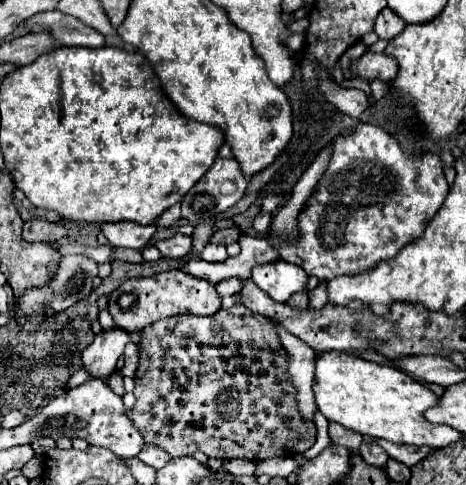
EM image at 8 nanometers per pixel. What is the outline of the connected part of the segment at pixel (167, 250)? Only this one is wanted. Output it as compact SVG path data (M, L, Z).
M174 235L170 239L160 239L160 241L152 243L152 245L156 245L156 249L162 253L162 257L176 259L176 257L184 257L184 255L190 253L192 239L186 237L186 235Z

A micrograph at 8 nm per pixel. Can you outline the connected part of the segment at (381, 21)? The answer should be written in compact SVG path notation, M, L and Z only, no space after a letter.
M388 7L382 9L378 13L378 17L374 19L374 33L380 39L386 39L386 41L390 41L392 37L400 35L404 31L404 27L406 27L406 23L398 15L394 15Z

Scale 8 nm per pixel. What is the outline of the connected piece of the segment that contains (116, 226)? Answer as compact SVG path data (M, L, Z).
M102 223L100 231L106 235L108 243L114 247L132 247L132 249L142 249L148 245L152 235L156 233L154 225L138 225L138 223Z

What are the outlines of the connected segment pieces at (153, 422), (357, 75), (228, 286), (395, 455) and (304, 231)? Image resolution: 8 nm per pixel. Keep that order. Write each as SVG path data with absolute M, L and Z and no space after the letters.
M232 305L230 309L220 309L220 313L214 313L212 317L192 317L192 313L182 313L180 317L168 317L164 321L156 321L144 327L138 347L140 347L140 363L134 375L136 405L134 409L128 411L128 415L144 435L146 443L160 445L172 457L182 457L182 455L192 455L194 451L202 451L208 457L218 457L218 459L244 457L252 461L262 461L270 457L290 457L294 453L304 453L314 445L316 427L312 421L304 421L304 417L300 417L300 411L296 409L296 389L292 389L292 381L288 381L288 357L284 353L284 347L280 345L276 325L272 325L268 317L250 313L250 309L246 309L244 305Z
M364 53L360 59L354 59L350 63L350 73L352 79L366 79L368 83L372 83L374 79L380 79L380 75L384 75L384 81L392 81L396 77L396 61L392 57L388 57L386 53Z
M226 279L226 281L220 281L216 291L220 297L228 297L228 295L234 295L236 289L240 289L240 287L242 287L240 279Z
M372 439L372 443L380 445L380 447L382 447L382 449L392 457L392 459L396 459L396 461L408 465L408 467L416 465L418 461L422 461L422 459L428 455L428 451L432 451L432 449L428 449L428 447L396 445L396 443L390 443L390 441L374 441L374 439Z
M358 123L350 135L338 135L334 139L334 151L326 173L318 181L312 197L306 203L304 213L298 215L300 241L284 243L280 239L274 245L280 249L284 261L302 267L308 275L322 281L330 281L340 275L366 273L380 261L388 261L404 249L404 245L420 239L426 225L440 209L448 195L448 183L444 179L444 165L436 153L414 155L404 151L400 143L382 127L370 123Z

